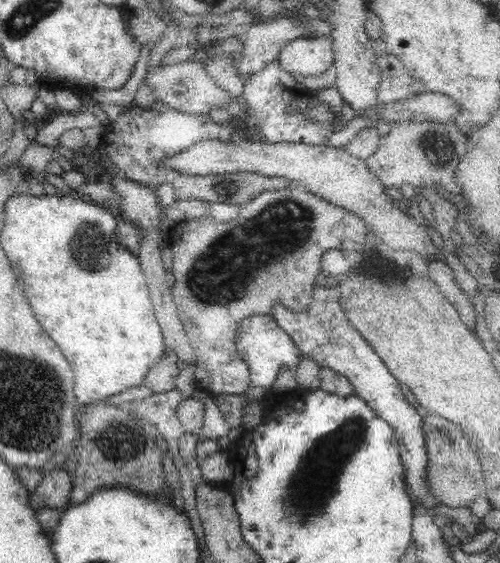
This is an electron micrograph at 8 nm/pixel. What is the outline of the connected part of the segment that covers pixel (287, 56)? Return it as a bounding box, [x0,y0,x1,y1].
[278,36,334,76]

